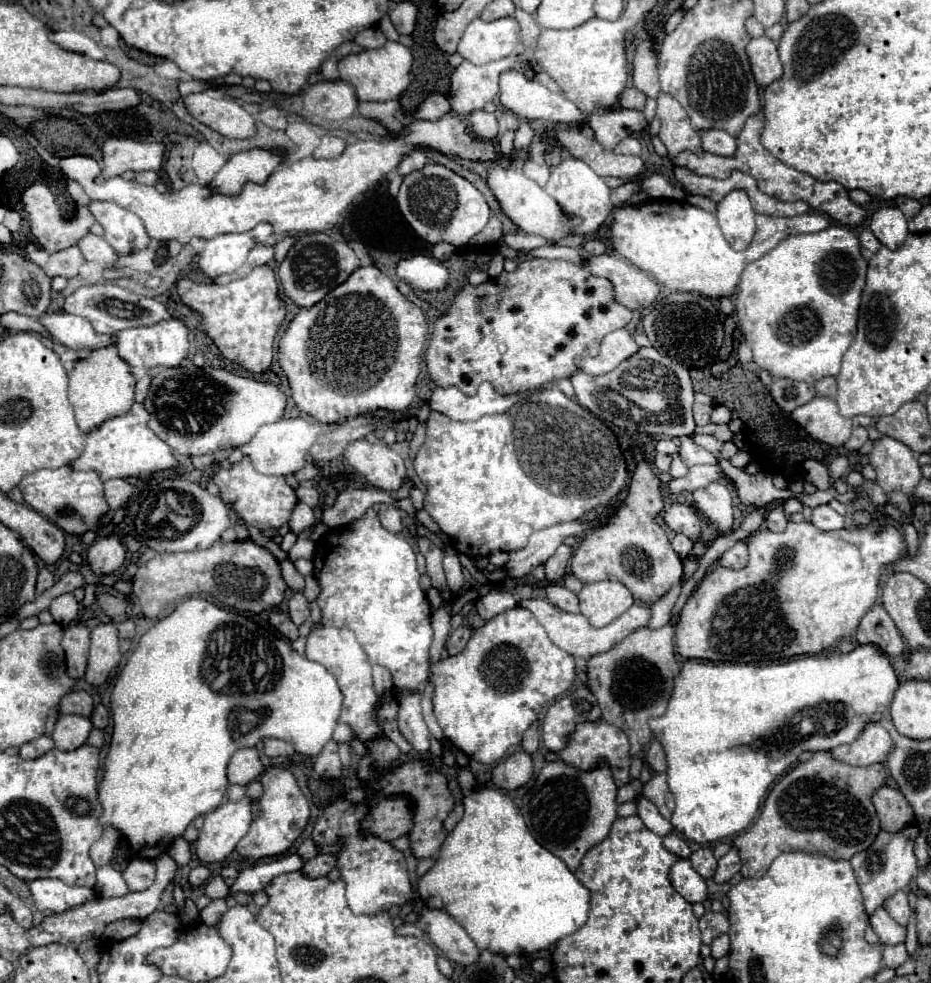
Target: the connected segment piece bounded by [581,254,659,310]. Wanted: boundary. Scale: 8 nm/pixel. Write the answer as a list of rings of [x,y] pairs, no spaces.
[[[601,254],[589,256],[581,266],[585,266],[593,276],[607,278],[613,284],[615,300],[629,310],[647,308],[659,296],[659,286],[649,274],[633,264],[627,264],[621,256]]]

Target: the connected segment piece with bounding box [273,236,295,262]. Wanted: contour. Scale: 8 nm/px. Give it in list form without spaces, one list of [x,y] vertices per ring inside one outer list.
[[[285,236],[283,240],[277,242],[277,246],[273,246],[273,248],[275,248],[275,260],[277,260],[277,262],[281,262],[281,260],[285,258],[285,254],[287,254],[289,248],[293,246],[293,242],[295,242],[293,236]]]

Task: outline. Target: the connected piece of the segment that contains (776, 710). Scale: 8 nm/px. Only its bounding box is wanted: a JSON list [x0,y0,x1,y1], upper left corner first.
[649,644,899,844]

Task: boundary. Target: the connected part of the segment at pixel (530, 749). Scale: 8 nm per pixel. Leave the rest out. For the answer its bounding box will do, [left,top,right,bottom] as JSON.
[521,722,539,754]

